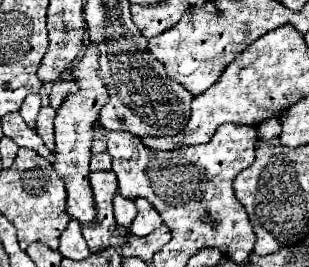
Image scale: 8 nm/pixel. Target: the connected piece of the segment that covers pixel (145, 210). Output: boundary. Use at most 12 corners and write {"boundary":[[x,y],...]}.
{"boundary":[[138,197],[130,233],[144,237],[162,225],[160,213]]}

